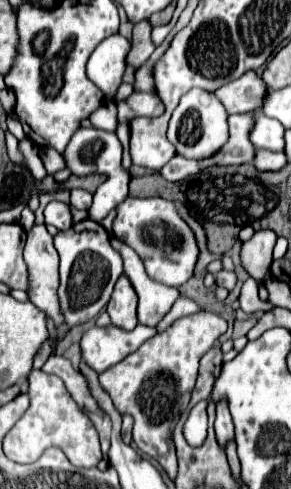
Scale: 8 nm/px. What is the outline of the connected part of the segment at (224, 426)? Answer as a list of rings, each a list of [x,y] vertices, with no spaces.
[[[224,401],[216,407],[216,423],[214,423],[214,429],[216,429],[216,441],[220,443],[222,449],[226,449],[226,445],[234,439],[236,433],[234,433],[234,423],[232,423],[230,411],[224,405]]]

